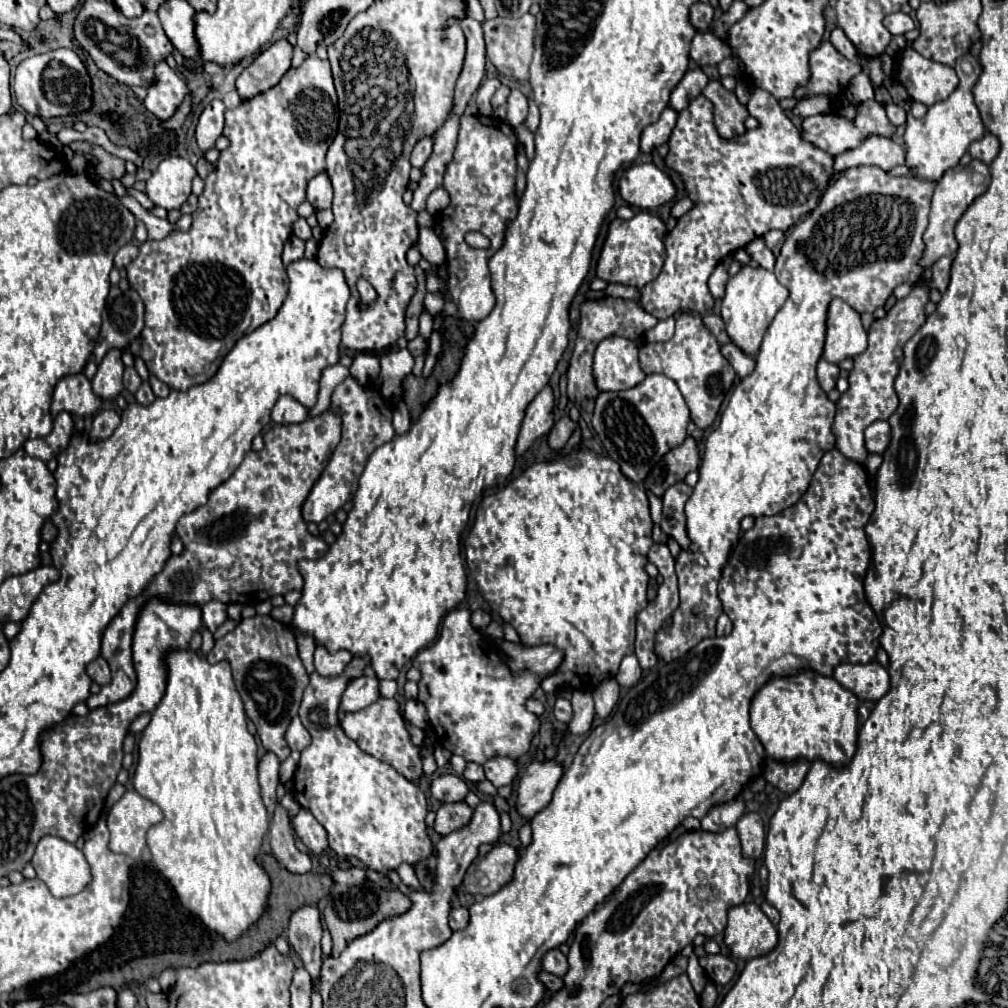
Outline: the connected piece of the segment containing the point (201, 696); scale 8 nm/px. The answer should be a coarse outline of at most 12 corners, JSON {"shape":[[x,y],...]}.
{"shape":[[167,656],[135,790],[157,870],[235,942],[267,912],[258,745],[227,662]]}

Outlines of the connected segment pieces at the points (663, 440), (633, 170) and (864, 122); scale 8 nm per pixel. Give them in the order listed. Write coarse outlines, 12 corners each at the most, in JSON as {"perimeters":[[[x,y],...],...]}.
{"perimeters":[[[649,374],[595,400],[593,430],[631,482],[687,438],[677,384]],[[633,164],[617,180],[621,198],[653,210],[675,186],[653,164]],[[875,100],[855,120],[839,112],[809,116],[803,140],[833,158],[867,136],[895,134]]]}

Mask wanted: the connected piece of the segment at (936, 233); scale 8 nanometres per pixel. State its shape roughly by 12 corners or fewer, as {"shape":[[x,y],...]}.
{"shape":[[981,160],[949,168],[933,194],[921,264],[957,250],[953,230],[991,182]]}

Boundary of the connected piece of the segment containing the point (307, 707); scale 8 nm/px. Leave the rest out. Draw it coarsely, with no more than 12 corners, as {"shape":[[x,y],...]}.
{"shape":[[311,674],[293,798],[329,848],[387,872],[433,852],[425,794],[339,726],[347,684]]}

